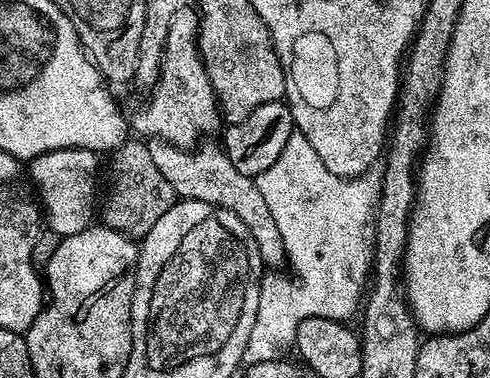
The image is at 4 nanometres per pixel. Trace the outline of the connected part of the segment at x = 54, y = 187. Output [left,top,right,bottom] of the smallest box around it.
[26,148,101,237]

